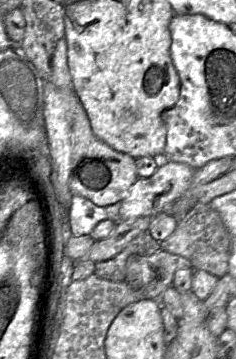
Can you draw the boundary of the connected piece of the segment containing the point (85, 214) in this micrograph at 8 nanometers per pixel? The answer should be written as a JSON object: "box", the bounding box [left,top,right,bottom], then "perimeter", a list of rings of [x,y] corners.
{"box":[69,195,106,236],"perimeter":[[[72,195],[69,221],[73,236],[90,235],[95,226],[106,219],[106,207],[97,206],[83,196]]]}

